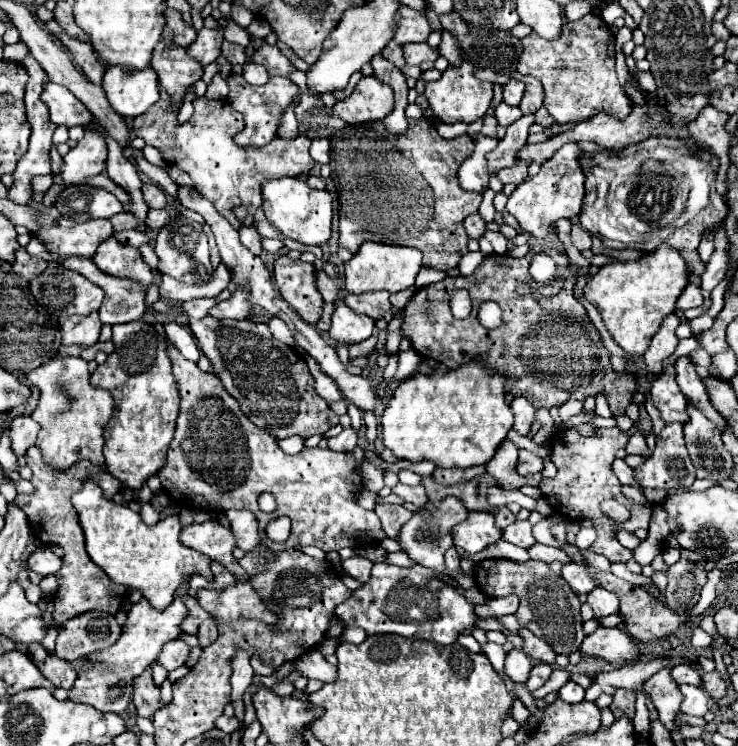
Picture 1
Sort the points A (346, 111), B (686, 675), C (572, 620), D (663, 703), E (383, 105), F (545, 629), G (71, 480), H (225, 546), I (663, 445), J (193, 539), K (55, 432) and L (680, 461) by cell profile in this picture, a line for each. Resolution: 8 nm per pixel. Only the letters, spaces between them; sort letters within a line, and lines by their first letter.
A E
B
C F
D
G
H J
I L
K

